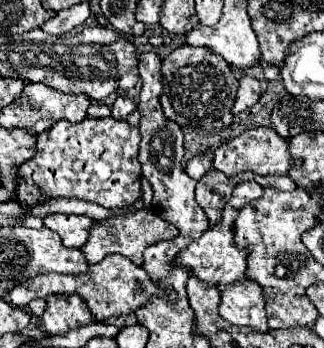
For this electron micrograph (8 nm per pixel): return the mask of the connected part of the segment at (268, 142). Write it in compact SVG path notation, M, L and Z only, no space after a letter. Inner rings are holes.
M253 127L253 129L243 131L239 137L221 143L215 149L213 167L217 171L225 173L227 177L233 177L243 171L251 171L257 175L285 175L295 163L295 159L291 157L287 147L289 147L287 139L277 135L277 131L273 131L271 127Z

